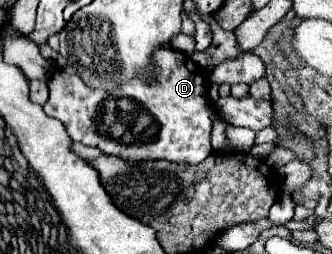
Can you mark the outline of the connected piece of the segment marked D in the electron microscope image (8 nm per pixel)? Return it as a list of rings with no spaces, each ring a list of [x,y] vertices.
[[[163,47],[155,51],[157,83],[147,85],[131,79],[115,91],[91,91],[79,75],[59,71],[49,81],[49,99],[45,113],[59,119],[73,141],[97,147],[107,155],[127,161],[167,159],[173,163],[199,165],[211,155],[211,125],[215,103],[209,99],[211,75],[185,53]]]

